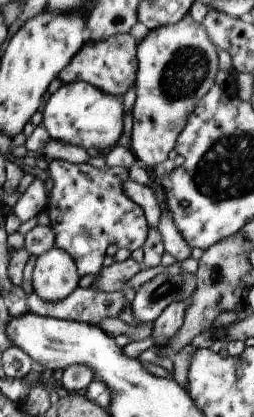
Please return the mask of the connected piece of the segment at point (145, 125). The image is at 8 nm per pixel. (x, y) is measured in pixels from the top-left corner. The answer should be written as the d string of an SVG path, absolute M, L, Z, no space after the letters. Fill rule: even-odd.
M180 19L173 25L152 29L136 45L135 99L132 109L131 134L126 144L136 160L151 166L152 172L167 164L168 152L173 149L192 109L208 92L218 70L218 48L208 38L201 25L191 19Z

